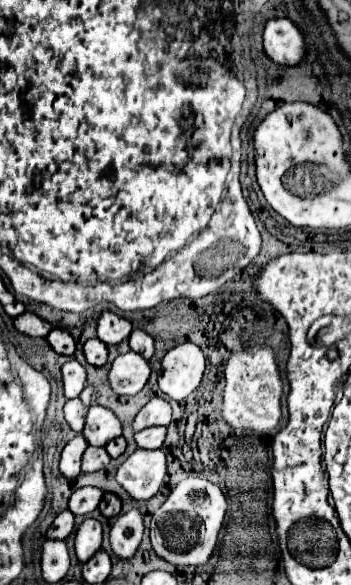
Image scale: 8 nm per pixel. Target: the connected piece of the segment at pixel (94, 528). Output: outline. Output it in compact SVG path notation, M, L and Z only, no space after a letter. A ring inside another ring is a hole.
M86 518L78 526L76 538L74 538L74 550L76 550L78 562L90 560L90 556L94 556L100 550L100 544L102 544L102 526L100 526L100 522L94 520L94 518Z

